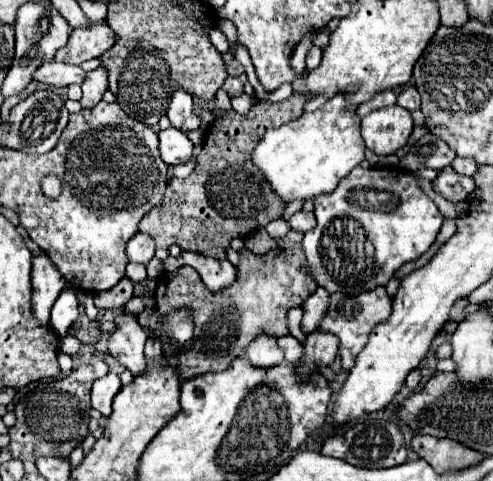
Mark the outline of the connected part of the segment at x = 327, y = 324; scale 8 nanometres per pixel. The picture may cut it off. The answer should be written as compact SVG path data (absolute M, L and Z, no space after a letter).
M385 287L365 291L359 295L345 295L345 293L331 295L331 305L319 325L319 331L335 333L339 337L339 341L341 341L339 355L343 359L343 369L351 369L351 365L355 365L355 357L363 351L363 345L367 345L367 337L369 337L371 329L375 329L375 325L387 321L387 317L391 315L391 303L393 303L393 299L387 295Z

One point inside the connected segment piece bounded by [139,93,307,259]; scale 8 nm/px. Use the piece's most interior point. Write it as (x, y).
(239, 202)

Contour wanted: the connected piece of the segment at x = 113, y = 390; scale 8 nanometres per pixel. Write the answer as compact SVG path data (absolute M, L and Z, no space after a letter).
M107 373L105 377L97 379L91 389L91 405L97 409L103 417L111 415L111 401L121 389L121 381L117 373Z

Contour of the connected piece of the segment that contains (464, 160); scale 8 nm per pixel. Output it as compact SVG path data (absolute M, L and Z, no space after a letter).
M455 157L453 165L451 165L459 175L467 175L471 177L477 171L477 163L471 157Z

